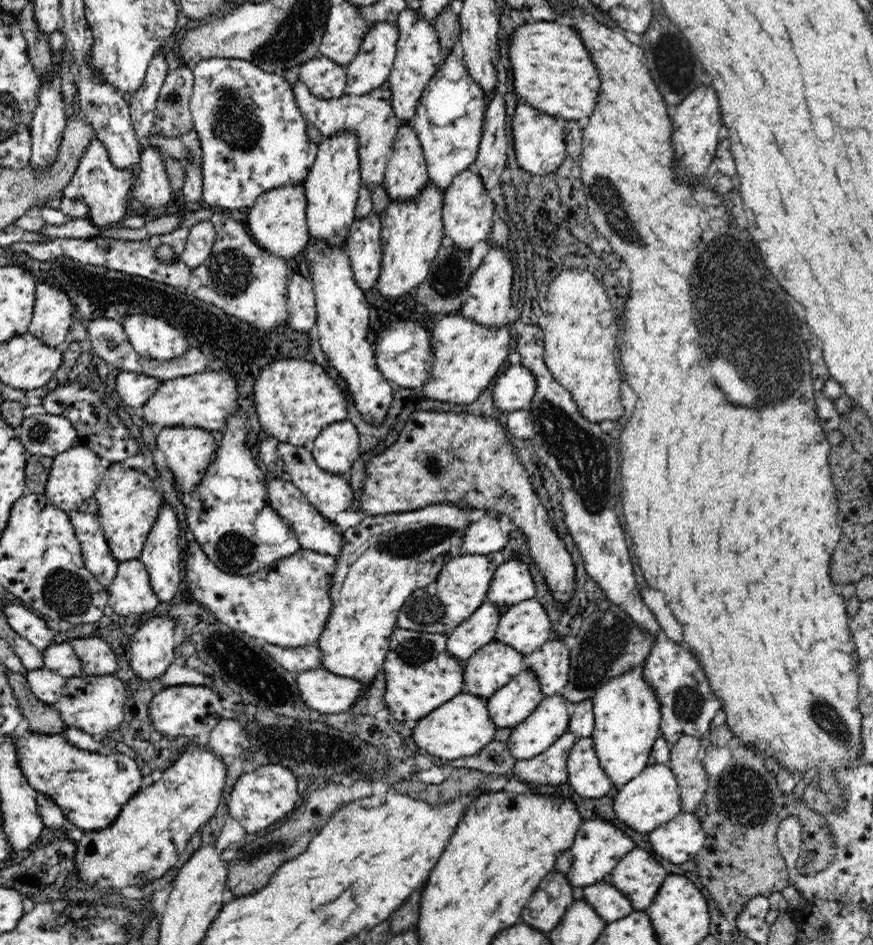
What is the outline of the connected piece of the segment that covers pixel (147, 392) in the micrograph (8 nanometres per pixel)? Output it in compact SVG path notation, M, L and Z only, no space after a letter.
M118 372L116 378L117 395L134 408L143 407L154 396L162 380L146 373Z

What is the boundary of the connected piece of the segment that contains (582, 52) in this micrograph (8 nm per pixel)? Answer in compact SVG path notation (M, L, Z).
M528 21L515 29L510 42L514 90L528 104L560 120L592 116L601 93L601 80L583 38L571 23Z

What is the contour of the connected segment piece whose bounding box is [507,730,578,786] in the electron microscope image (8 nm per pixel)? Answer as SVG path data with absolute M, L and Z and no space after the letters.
M566 731L542 754L528 760L517 759L513 772L507 777L511 778L514 775L520 781L538 784L538 786L564 784L569 780L567 760L577 740L573 732Z

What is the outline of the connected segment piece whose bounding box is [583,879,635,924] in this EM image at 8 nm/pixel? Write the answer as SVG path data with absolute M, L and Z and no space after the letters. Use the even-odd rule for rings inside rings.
M600 880L583 887L583 889L585 901L594 908L607 924L616 922L635 910L630 899L608 880Z

